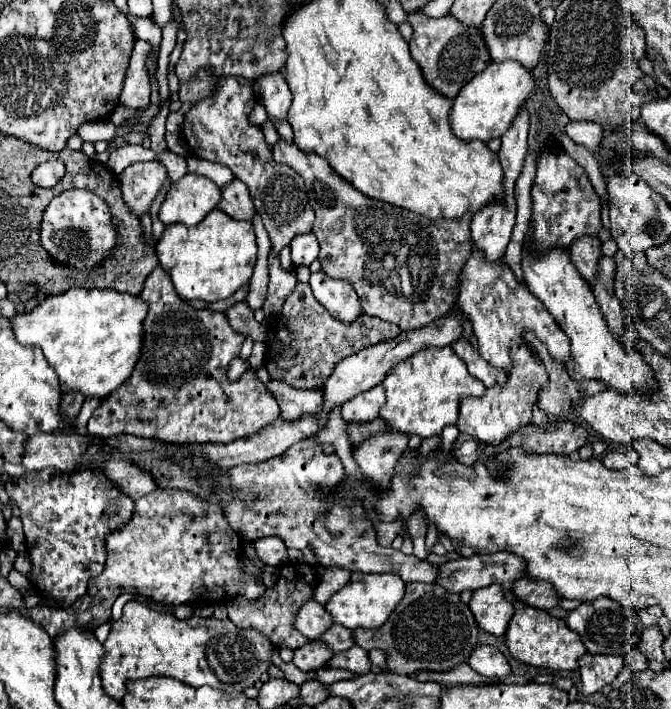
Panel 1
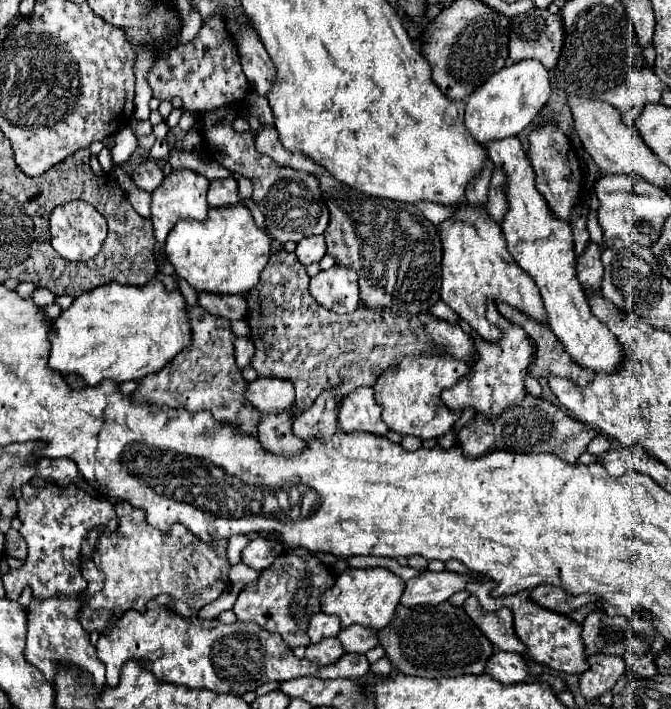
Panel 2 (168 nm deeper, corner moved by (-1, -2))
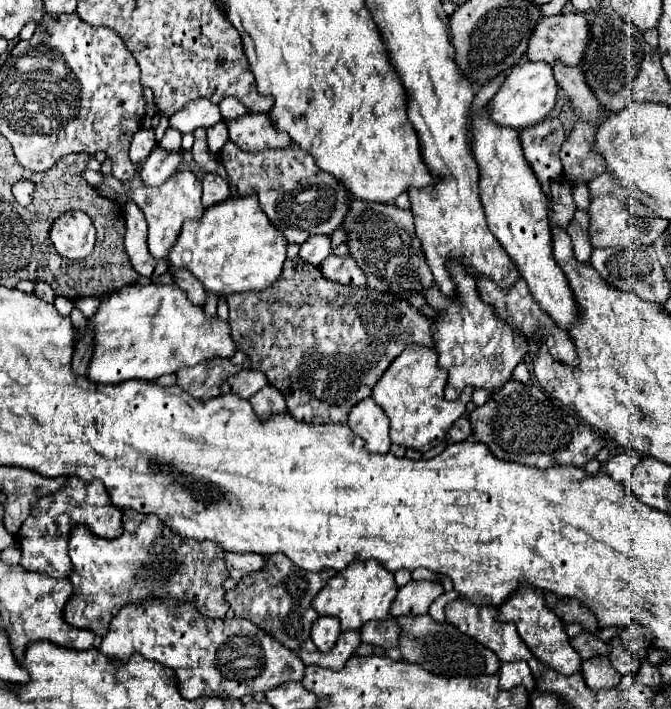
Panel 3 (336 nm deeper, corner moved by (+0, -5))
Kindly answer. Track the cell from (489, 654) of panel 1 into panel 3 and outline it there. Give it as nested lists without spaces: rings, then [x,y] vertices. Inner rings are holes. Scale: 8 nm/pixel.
[[[503,662],[501,672],[499,672],[499,688],[509,690],[521,684],[529,684],[529,690],[533,690],[533,674],[527,666],[527,662]]]

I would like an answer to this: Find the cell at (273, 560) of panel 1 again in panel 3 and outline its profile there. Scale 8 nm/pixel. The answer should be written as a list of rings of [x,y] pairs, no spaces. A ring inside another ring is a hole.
[[[227,552],[227,570],[229,570],[231,578],[235,578],[235,580],[241,580],[243,576],[261,570],[263,564],[265,564],[265,558],[261,558],[259,554]]]

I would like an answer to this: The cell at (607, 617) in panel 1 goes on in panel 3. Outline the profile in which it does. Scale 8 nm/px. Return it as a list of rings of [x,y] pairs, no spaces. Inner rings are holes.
[[[581,632],[579,636],[571,638],[571,646],[579,652],[583,660],[593,656],[609,656],[609,644],[605,644],[603,640],[599,640],[597,636],[589,632]]]

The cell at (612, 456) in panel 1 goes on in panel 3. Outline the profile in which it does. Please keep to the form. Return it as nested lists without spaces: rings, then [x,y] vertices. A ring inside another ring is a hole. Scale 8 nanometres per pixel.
[[[627,450],[627,452],[621,452],[621,454],[613,456],[611,460],[607,460],[605,470],[613,480],[625,482],[639,462],[641,462],[641,454],[635,450]]]

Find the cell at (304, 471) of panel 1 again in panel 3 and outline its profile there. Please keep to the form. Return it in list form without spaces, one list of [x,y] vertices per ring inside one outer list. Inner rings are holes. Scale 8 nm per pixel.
[[[271,384],[263,386],[257,394],[253,394],[253,398],[249,398],[249,404],[259,414],[261,420],[265,420],[271,414],[277,414],[277,412],[285,412],[287,410],[283,396]]]

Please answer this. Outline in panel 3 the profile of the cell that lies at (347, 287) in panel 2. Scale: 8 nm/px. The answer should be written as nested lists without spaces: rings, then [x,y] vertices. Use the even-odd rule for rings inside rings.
[[[331,254],[331,256],[321,264],[321,270],[323,270],[325,278],[335,280],[335,282],[341,282],[341,284],[363,286],[363,284],[367,282],[363,270],[357,266],[355,258],[349,256],[349,254],[347,254],[347,256],[335,256],[335,254]]]

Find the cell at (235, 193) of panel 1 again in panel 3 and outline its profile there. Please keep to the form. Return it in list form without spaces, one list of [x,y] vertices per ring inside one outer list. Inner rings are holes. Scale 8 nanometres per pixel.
[[[203,174],[203,206],[209,208],[217,202],[223,202],[229,198],[229,184],[219,174]]]

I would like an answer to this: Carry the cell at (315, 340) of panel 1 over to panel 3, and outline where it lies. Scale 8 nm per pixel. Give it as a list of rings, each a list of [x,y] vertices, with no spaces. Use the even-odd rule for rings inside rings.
[[[289,258],[279,282],[269,286],[269,290],[257,294],[231,294],[227,296],[227,302],[231,334],[239,348],[249,356],[251,370],[263,372],[269,384],[277,386],[283,394],[287,410],[295,418],[311,424],[347,422],[351,408],[359,400],[371,396],[371,390],[381,380],[383,372],[409,344],[433,348],[431,320],[409,302],[369,286],[353,288],[331,282],[323,276],[321,268],[311,266],[301,258]],[[313,360],[323,360],[323,378],[301,378]]]

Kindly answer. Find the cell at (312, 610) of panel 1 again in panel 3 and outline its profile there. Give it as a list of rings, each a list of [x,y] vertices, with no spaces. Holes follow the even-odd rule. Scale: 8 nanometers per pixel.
[[[319,616],[317,622],[313,622],[313,630],[311,630],[311,640],[317,644],[317,648],[321,652],[329,652],[337,638],[341,634],[339,628],[339,618],[333,616]]]

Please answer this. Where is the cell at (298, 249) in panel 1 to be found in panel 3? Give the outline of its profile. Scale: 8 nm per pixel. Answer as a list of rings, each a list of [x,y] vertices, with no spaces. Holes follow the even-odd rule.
[[[311,236],[301,244],[299,256],[305,258],[309,264],[319,266],[331,254],[331,238],[329,236]]]

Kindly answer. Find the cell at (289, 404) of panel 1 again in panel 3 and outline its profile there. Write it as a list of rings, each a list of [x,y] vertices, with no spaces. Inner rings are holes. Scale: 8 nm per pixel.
[[[241,370],[239,374],[229,376],[221,384],[221,394],[239,394],[241,398],[251,398],[257,390],[261,390],[267,384],[265,374],[257,370]]]

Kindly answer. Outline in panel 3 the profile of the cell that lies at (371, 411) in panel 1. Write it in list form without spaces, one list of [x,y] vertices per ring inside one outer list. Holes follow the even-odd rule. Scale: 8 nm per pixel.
[[[365,398],[365,402],[357,402],[357,406],[349,414],[347,424],[357,436],[365,440],[365,448],[369,452],[377,452],[377,454],[389,452],[391,448],[389,418],[373,398]]]

